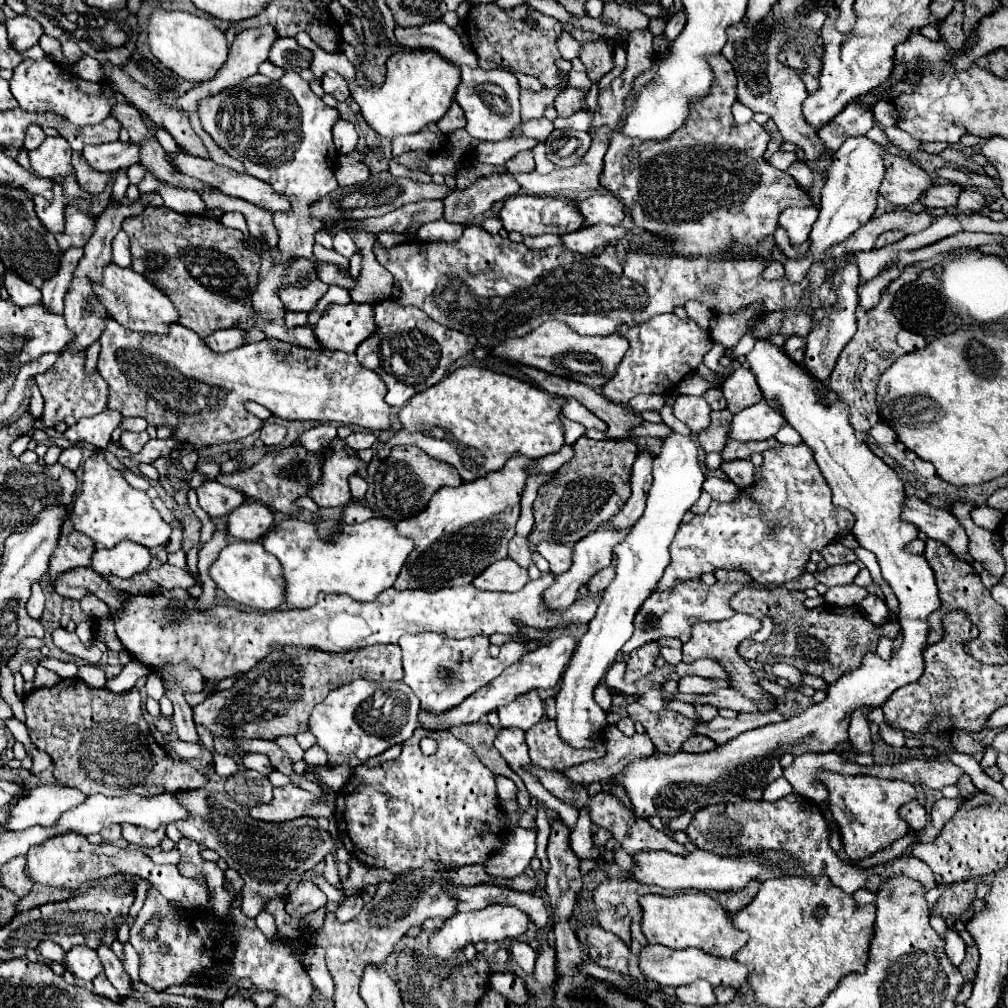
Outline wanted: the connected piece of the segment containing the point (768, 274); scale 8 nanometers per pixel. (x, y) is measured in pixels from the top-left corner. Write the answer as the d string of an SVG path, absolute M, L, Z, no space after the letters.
M772 261L772 263L764 269L762 277L764 277L766 281L774 281L774 279L784 277L784 265L782 265L782 263L778 263L778 261Z

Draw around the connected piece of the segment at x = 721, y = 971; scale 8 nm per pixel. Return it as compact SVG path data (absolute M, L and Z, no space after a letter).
M646 945L646 947L642 947L638 967L640 967L640 971L642 971L642 975L646 977L648 983L652 981L652 983L658 983L660 987L672 987L672 989L688 985L696 979L706 979L714 987L730 985L730 987L740 989L746 983L748 973L752 971L752 967L742 965L734 959L718 959L718 957L712 957L712 955L702 953L700 949L692 949L692 947L678 951L678 949L670 949L670 947L664 947L664 945Z

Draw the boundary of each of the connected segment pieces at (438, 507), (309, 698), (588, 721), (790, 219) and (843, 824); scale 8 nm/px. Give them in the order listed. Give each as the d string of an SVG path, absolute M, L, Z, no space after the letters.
M514 457L512 461L508 461L508 465L504 465L504 469L500 469L500 471L496 471L496 473L488 473L488 477L480 477L480 479L476 479L476 481L462 483L460 487L444 487L444 489L440 489L438 493L434 493L434 497L430 499L428 507L426 507L422 513L418 513L416 517L410 517L410 519L400 521L400 523L396 525L396 531L398 531L400 535L404 535L404 537L410 537L410 539L414 541L414 549L412 549L412 553L408 555L408 559L406 559L406 563L404 563L404 567L402 567L402 571L400 571L398 579L396 579L396 583L394 583L394 589L400 589L400 591L402 591L402 589L436 591L436 589L442 589L442 587L468 585L468 583L472 583L474 577L478 577L490 563L504 559L504 557L508 555L508 541L514 537L514 527L516 527L516 521L518 521L518 517L520 517L520 497L522 497L522 491L524 491L524 485L526 485L526 473L524 473L526 467L528 467L528 459L526 459L526 457Z
M368 645L368 647L362 647L362 649L352 649L352 651L346 651L346 653L326 653L326 651L316 651L316 649L276 649L272 651L272 655L264 657L264 661L260 661L260 665L256 665L256 669L250 669L248 673L244 673L242 679L238 679L230 689L224 689L220 693L214 693L210 697L206 697L202 703L198 703L196 707L192 707L194 711L194 721L196 725L202 725L206 727L212 737L226 737L226 739L232 739L232 741L238 741L238 739L268 739L268 741L274 741L276 737L280 735L296 735L298 731L306 731L308 727L308 717L314 709L316 703L320 703L328 691L336 689L336 687L342 687L354 679L374 679L374 681L400 681L402 679L402 661L400 661L400 647L398 645Z
M672 433L664 439L660 455L654 459L652 469L654 481L652 489L648 493L648 503L644 509L644 515L636 521L632 527L632 533L616 545L614 553L618 555L618 567L614 581L606 587L602 603L596 611L596 617L592 623L588 623L588 633L580 639L580 645L576 647L576 657L568 663L568 669L564 671L560 693L556 697L556 723L560 729L560 737L564 737L574 747L592 747L590 735L596 729L606 727L606 713L600 709L600 705L594 701L592 691L600 683L600 679L606 675L608 667L616 661L622 645L632 637L634 631L634 615L636 609L650 597L654 591L658 579L662 577L664 569L668 567L670 553L668 547L678 531L678 525L686 511L698 501L702 483L706 479L704 465L700 461L698 445L690 439L690 435Z
M788 207L780 213L780 225L788 231L792 245L802 245L808 239L808 229L812 229L816 217L816 207Z
M822 773L820 781L830 791L832 815L840 827L844 851L850 859L862 859L892 845L898 837L908 833L908 823L898 815L900 807L916 799L916 789L908 781L882 779L882 777L844 777Z

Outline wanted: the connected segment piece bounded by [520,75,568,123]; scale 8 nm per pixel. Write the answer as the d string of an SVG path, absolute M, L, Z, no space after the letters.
M564 75L564 85L558 85L556 89L542 89L542 91L532 91L532 89L522 89L520 91L520 101L522 101L522 123L531 119L539 119L532 117L542 117L544 109L548 105L554 103L556 95L560 89L564 89L568 85L566 75Z

